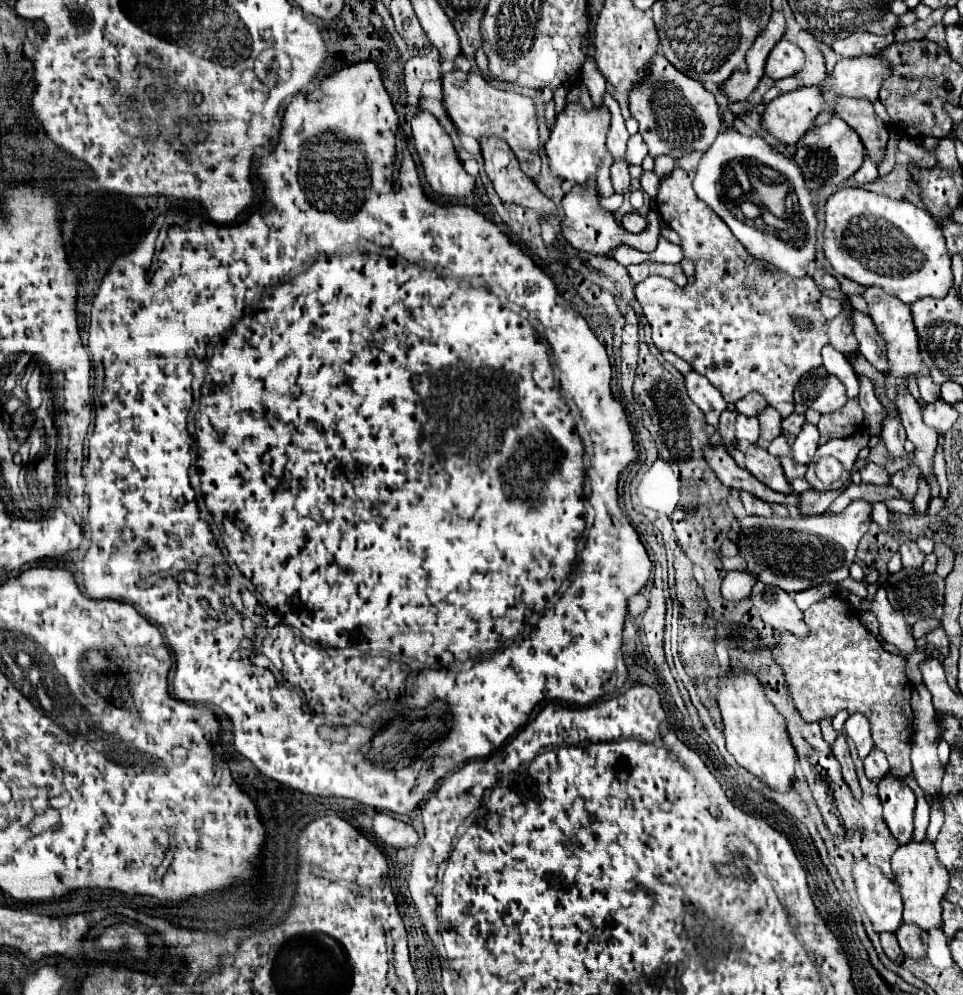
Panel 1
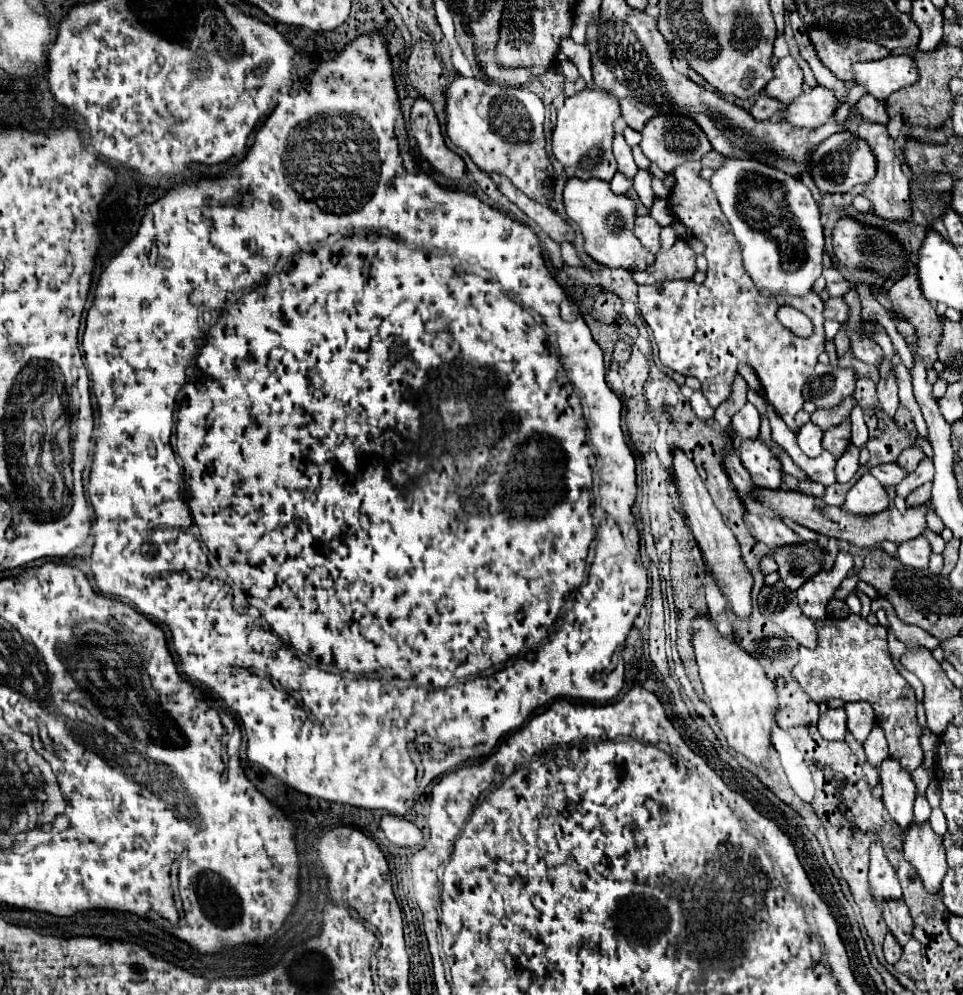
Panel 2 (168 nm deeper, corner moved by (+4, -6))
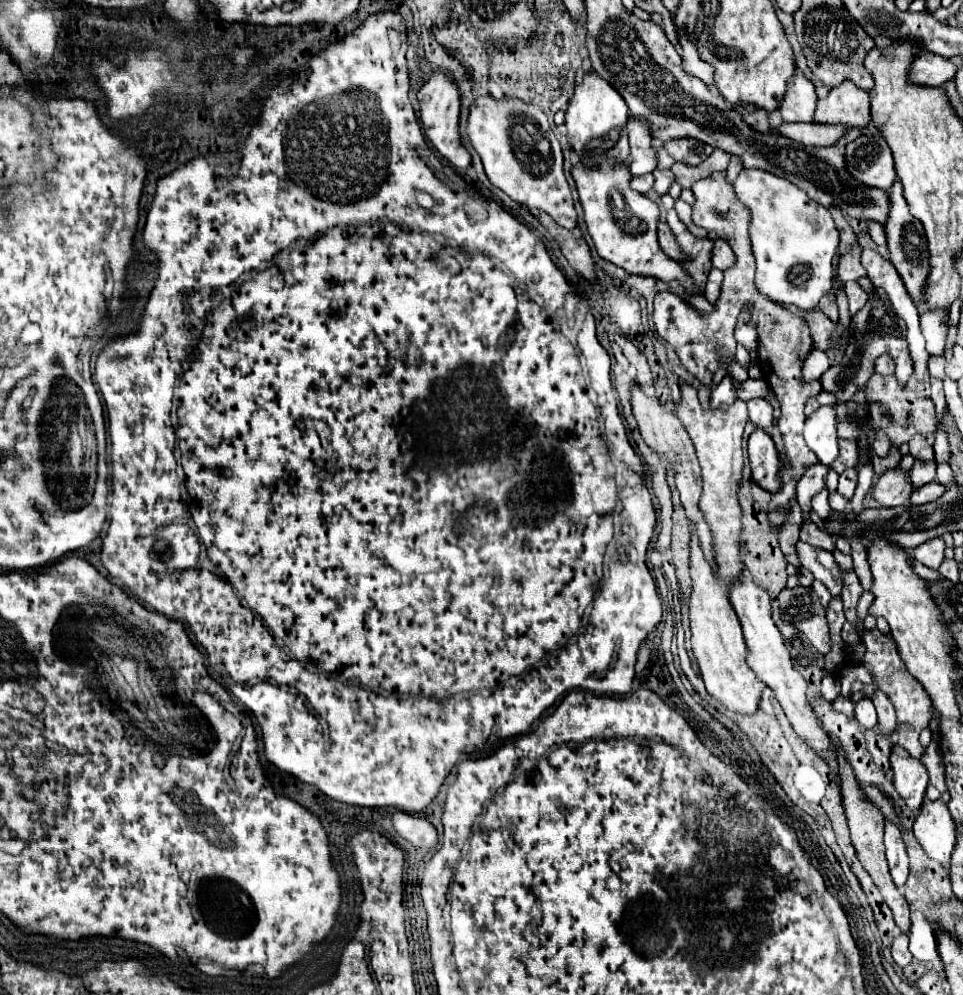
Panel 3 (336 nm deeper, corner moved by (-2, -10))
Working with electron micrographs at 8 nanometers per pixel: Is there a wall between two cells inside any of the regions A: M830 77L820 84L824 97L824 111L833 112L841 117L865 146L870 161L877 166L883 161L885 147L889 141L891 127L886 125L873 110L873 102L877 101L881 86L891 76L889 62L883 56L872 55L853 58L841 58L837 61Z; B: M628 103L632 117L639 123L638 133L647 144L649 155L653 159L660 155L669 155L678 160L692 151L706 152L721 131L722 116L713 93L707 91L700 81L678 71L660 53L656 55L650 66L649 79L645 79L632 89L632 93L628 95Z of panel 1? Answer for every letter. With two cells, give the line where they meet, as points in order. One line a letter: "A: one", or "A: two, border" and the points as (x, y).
A: two, border (872, 102), (862, 97), (840, 94), (833, 101), (833, 112)
B: one

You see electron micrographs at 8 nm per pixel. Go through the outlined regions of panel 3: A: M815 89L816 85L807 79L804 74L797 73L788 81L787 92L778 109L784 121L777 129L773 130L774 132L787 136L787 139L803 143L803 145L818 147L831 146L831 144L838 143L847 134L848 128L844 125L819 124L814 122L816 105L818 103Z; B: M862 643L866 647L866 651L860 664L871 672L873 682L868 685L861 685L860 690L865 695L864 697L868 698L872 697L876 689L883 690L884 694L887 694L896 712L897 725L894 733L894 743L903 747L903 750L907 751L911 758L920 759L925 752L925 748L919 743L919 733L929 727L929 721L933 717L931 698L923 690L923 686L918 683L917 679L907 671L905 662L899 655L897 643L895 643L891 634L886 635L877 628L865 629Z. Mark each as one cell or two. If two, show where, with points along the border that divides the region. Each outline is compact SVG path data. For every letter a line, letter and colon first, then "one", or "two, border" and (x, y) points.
A: two, border (784, 120), (799, 121), (814, 122)
B: one

